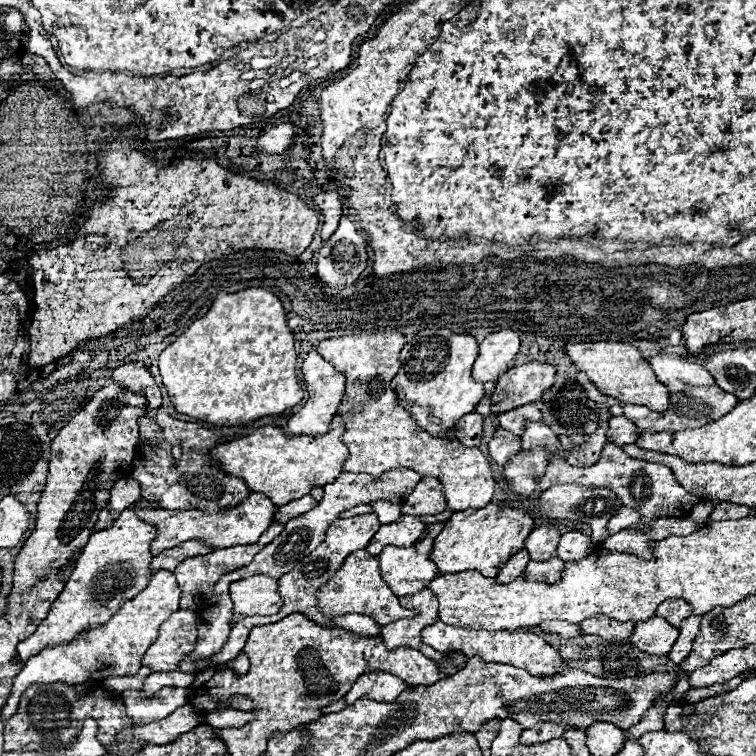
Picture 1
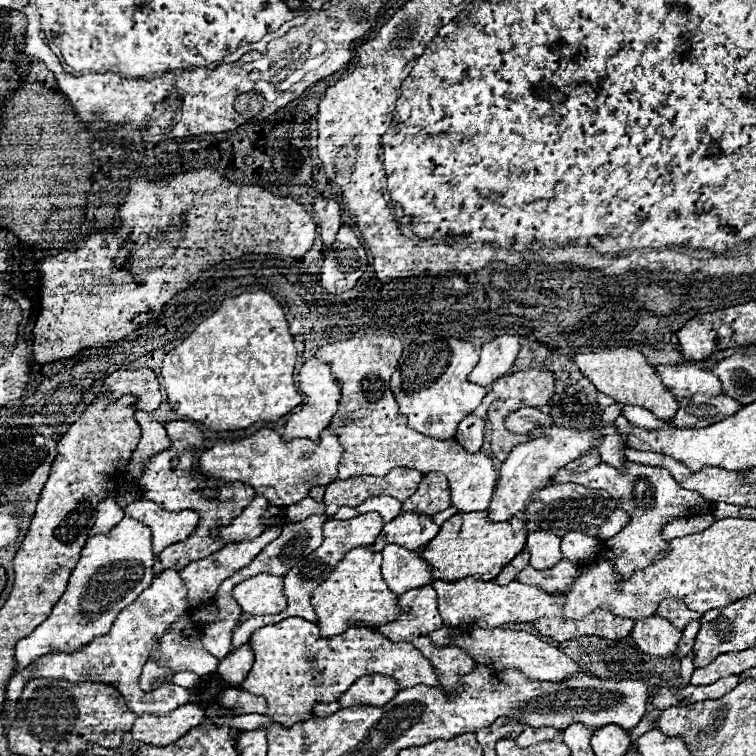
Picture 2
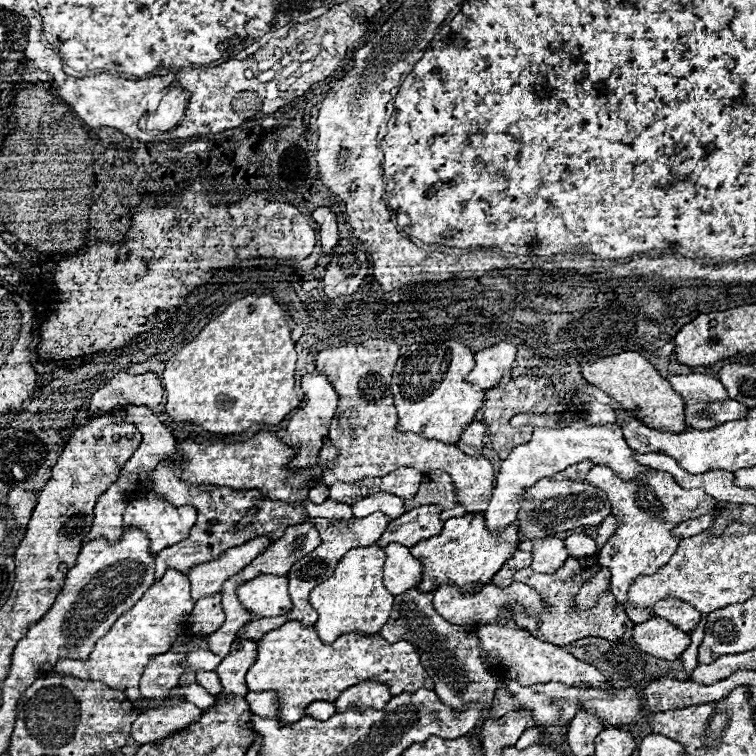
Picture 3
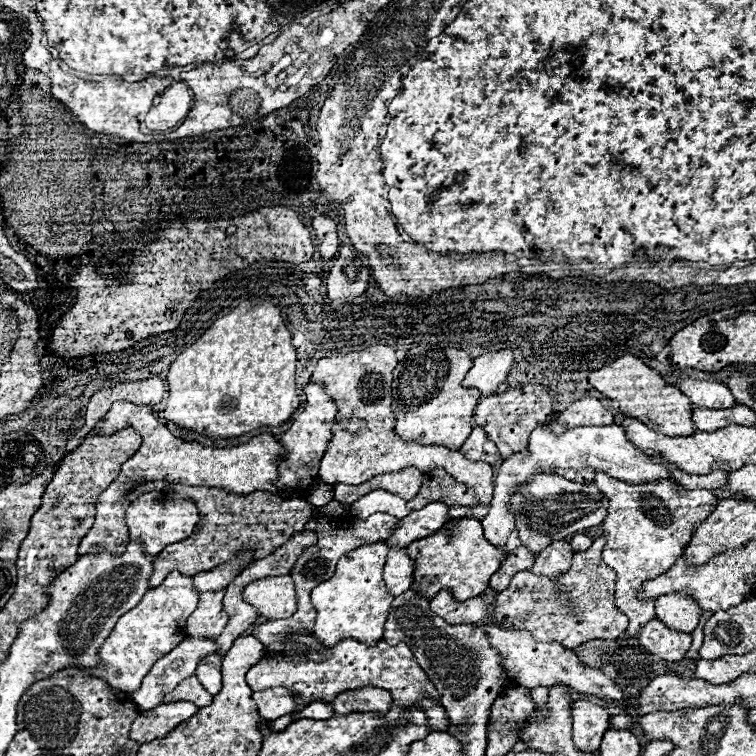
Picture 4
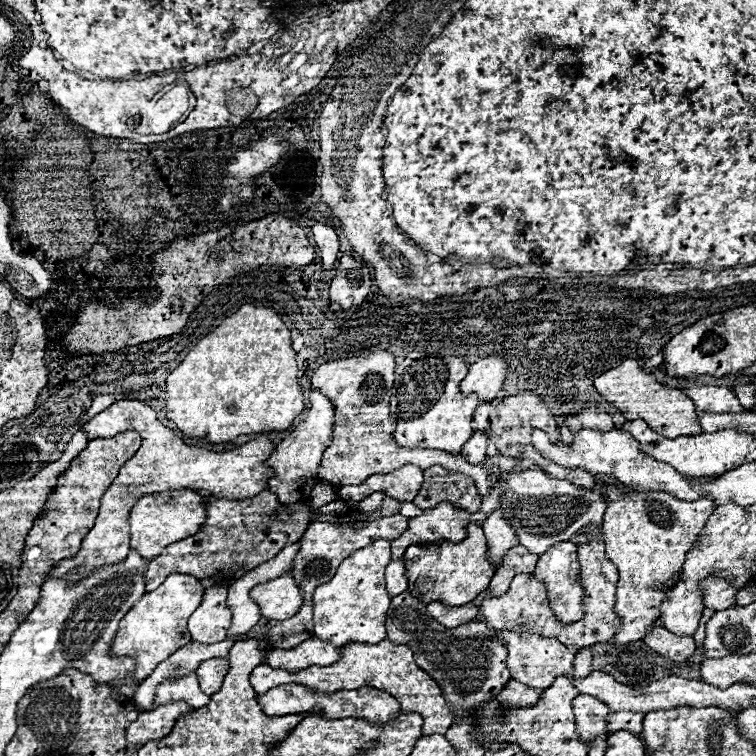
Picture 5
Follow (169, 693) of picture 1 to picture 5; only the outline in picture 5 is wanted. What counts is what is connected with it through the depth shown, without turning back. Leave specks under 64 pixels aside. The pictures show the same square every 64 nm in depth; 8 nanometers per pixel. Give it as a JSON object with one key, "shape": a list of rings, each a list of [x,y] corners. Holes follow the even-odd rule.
{"shape":[[[170,574],[162,586],[154,592],[146,592],[134,608],[120,620],[118,632],[112,640],[110,654],[114,658],[130,656],[136,662],[136,670],[132,672],[134,682],[142,682],[164,658],[176,652],[182,644],[190,640],[186,630],[186,622],[190,614],[200,606],[204,596],[204,588],[198,584],[194,576],[186,574]]]}

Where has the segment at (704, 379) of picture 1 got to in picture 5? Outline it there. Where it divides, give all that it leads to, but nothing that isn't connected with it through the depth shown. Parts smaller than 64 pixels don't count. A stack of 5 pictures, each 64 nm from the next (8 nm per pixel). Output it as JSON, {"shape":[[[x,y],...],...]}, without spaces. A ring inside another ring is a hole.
{"shape":[[[692,384],[684,390],[696,404],[700,412],[738,412],[742,410],[742,404],[734,396],[732,390],[724,386],[702,386],[702,384]]]}

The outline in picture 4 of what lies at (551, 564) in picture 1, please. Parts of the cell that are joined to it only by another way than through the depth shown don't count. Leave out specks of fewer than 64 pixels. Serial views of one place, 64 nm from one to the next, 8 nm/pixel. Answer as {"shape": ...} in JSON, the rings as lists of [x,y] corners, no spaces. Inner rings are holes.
{"shape":[[[601,536],[586,552],[576,552],[568,572],[554,580],[548,576],[536,576],[530,570],[516,572],[510,588],[494,598],[494,622],[504,628],[528,630],[538,640],[554,640],[566,648],[576,648],[590,638],[616,640],[626,632],[628,618],[616,608],[614,572],[602,564],[601,555],[606,542],[606,538]]]}

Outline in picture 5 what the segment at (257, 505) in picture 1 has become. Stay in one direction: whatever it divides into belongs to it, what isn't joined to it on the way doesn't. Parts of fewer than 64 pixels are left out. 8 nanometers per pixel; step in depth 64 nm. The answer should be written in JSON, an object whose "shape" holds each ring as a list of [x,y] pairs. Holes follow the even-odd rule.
{"shape":[[[174,490],[166,494],[148,494],[138,498],[130,510],[130,536],[132,548],[146,560],[156,558],[168,544],[180,542],[202,528],[206,520],[204,496],[192,490]]]}

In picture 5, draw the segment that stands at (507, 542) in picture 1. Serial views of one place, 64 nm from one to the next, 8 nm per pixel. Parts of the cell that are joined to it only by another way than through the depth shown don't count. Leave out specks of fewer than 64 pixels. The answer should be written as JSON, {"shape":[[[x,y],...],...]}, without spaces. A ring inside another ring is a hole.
{"shape":[[[468,524],[466,538],[462,542],[422,542],[412,544],[404,552],[408,572],[408,592],[422,602],[442,600],[448,606],[462,606],[484,592],[494,576],[494,564],[488,560],[488,546],[482,526]]]}

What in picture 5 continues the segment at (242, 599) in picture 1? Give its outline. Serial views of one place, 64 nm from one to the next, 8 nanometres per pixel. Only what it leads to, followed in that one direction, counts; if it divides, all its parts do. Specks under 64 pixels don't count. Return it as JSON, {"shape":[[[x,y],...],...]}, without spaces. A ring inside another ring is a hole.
{"shape":[[[290,572],[276,580],[254,586],[250,590],[250,598],[260,606],[262,616],[270,620],[292,618],[302,606],[300,590]]]}

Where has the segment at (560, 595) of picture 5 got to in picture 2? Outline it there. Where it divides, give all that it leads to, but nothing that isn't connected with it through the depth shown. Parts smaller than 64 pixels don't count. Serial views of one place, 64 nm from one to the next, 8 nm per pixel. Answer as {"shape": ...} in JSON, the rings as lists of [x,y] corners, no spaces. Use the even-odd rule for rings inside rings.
{"shape":[[[530,532],[526,540],[532,568],[552,568],[554,562],[562,560],[560,538],[552,532]]]}

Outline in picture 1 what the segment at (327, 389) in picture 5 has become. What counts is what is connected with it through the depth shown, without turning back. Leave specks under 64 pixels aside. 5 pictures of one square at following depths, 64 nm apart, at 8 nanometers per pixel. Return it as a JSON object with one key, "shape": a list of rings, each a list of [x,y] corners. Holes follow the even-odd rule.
{"shape":[[[397,330],[385,332],[355,332],[350,336],[326,339],[318,344],[318,352],[322,358],[326,358],[338,372],[346,376],[348,392],[342,398],[342,408],[338,408],[338,414],[342,414],[344,420],[344,444],[348,446],[350,454],[344,462],[344,472],[366,472],[370,476],[380,476],[392,468],[410,468],[422,476],[436,476],[442,484],[446,508],[452,512],[466,510],[466,508],[482,508],[486,506],[494,496],[494,478],[490,464],[486,456],[478,448],[462,446],[462,442],[456,438],[454,430],[446,432],[444,436],[432,436],[430,432],[422,430],[418,424],[414,424],[414,418],[410,412],[406,412],[396,392],[390,388],[390,380],[402,366],[400,362],[400,350],[407,343],[407,338]]]}

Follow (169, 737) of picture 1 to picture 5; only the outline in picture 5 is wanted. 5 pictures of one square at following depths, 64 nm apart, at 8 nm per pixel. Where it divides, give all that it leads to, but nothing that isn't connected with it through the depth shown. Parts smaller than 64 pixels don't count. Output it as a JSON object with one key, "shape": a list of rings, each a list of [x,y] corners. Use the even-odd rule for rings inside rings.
{"shape":[[[174,702],[174,704],[162,704],[156,710],[150,712],[140,712],[138,720],[130,724],[126,730],[126,738],[132,744],[146,744],[150,740],[160,740],[170,734],[174,722],[194,710],[186,702]]]}

